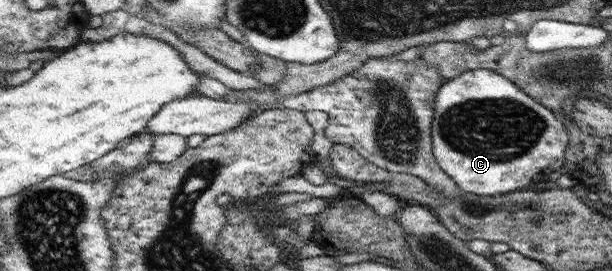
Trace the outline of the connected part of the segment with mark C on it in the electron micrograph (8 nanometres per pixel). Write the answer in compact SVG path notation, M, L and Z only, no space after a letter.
M489 69L465 71L455 78L444 81L435 97L434 121L432 121L432 147L434 147L435 159L438 165L444 170L444 173L447 173L456 182L459 191L477 193L483 196L494 196L524 189L526 185L527 187L536 187L548 181L548 176L551 173L564 166L564 153L568 144L568 130L566 130L566 126L562 122L556 119L554 112L548 109L548 107L544 107L542 103L538 103L538 101L532 99L527 93L524 93L516 83L512 83L512 80L495 71Z

